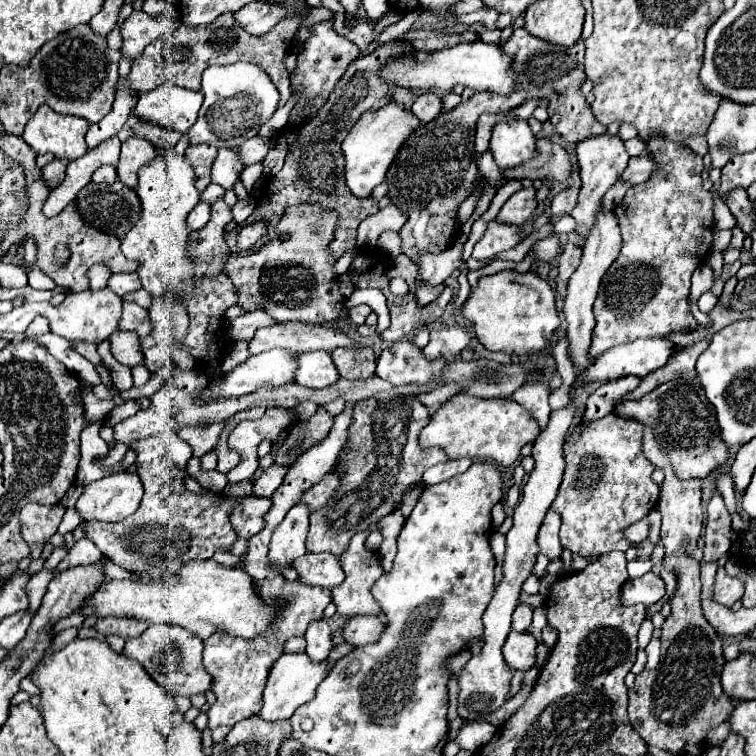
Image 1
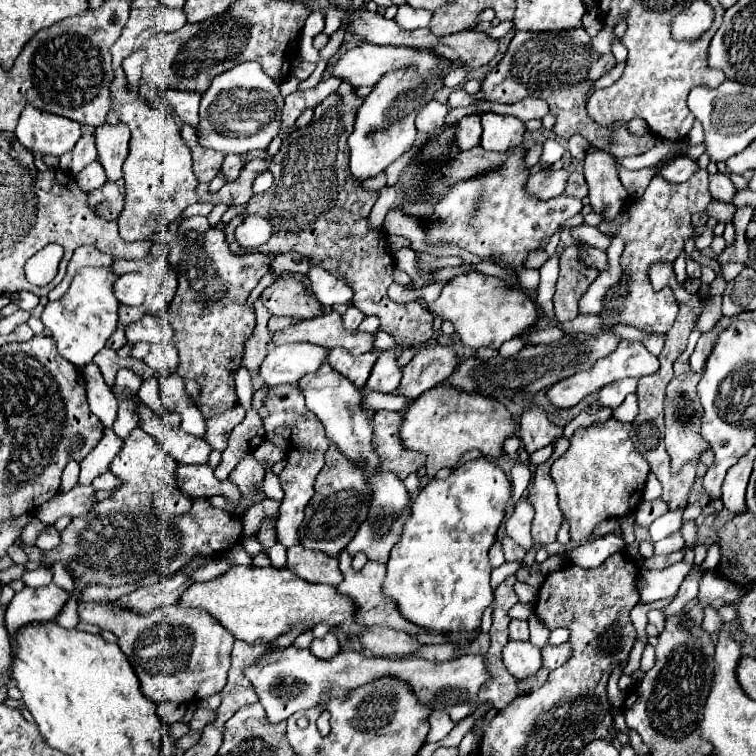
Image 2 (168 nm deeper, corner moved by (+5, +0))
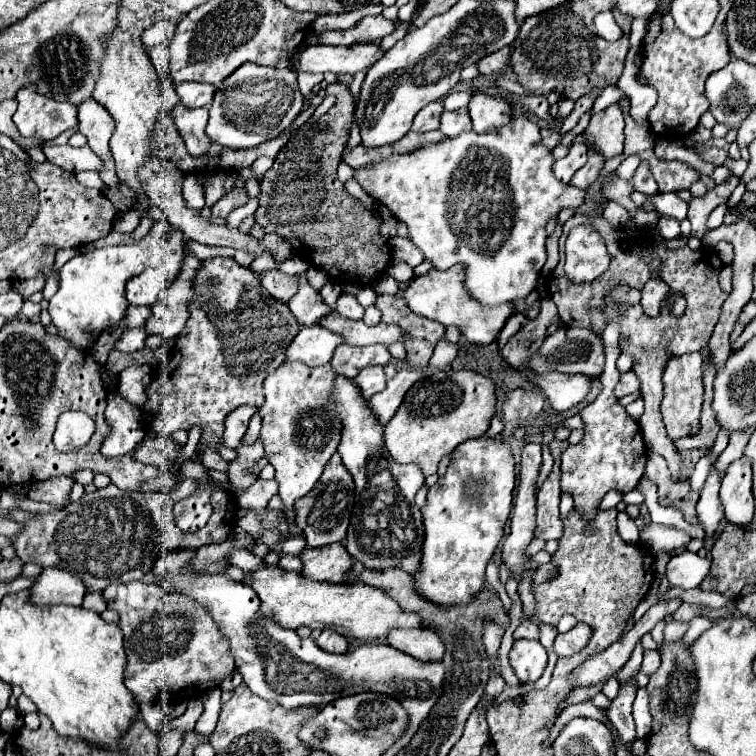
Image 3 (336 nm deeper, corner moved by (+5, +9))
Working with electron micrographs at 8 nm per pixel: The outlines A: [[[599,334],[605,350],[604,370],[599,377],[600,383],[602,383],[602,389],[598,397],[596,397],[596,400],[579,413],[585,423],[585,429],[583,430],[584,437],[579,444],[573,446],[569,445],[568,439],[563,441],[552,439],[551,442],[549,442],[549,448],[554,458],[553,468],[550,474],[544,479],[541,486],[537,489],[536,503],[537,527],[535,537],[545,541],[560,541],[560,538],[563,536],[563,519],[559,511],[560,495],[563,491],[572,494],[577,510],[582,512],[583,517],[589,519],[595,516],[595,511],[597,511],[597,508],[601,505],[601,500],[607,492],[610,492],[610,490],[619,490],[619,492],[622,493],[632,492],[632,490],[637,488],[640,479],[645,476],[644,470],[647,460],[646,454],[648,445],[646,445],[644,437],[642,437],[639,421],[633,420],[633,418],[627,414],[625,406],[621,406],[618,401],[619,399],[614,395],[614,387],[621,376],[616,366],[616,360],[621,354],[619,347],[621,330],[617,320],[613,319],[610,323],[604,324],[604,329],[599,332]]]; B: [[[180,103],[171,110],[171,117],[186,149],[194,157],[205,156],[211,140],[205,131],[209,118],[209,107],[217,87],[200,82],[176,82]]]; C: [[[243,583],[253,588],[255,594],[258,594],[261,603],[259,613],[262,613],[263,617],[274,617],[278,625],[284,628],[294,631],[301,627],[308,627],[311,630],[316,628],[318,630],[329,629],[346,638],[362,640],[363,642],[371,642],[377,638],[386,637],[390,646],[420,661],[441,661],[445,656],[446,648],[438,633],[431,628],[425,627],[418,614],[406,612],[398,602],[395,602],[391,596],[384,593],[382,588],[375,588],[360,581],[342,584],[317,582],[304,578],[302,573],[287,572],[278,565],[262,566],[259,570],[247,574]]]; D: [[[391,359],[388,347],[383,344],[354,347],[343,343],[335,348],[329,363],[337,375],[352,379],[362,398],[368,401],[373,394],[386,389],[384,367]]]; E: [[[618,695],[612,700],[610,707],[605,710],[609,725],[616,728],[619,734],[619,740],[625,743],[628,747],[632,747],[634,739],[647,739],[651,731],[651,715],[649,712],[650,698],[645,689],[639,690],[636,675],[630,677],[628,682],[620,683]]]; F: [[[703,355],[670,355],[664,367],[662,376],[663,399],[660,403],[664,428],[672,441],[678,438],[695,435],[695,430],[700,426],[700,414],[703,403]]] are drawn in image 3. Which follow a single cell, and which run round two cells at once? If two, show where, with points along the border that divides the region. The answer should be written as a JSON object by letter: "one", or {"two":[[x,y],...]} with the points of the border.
{"A":{"two":[[569,445],[560,457],[560,487],[563,490]]},"B":{"two":[[180,103],[188,107],[208,107]]},"C":{"two":[[423,627],[394,628],[387,637]]},"D":{"two":[[383,367],[381,365],[364,367],[352,379]]},"E":{"two":[[640,690],[632,703],[632,717],[637,736]]},"F":"one"}

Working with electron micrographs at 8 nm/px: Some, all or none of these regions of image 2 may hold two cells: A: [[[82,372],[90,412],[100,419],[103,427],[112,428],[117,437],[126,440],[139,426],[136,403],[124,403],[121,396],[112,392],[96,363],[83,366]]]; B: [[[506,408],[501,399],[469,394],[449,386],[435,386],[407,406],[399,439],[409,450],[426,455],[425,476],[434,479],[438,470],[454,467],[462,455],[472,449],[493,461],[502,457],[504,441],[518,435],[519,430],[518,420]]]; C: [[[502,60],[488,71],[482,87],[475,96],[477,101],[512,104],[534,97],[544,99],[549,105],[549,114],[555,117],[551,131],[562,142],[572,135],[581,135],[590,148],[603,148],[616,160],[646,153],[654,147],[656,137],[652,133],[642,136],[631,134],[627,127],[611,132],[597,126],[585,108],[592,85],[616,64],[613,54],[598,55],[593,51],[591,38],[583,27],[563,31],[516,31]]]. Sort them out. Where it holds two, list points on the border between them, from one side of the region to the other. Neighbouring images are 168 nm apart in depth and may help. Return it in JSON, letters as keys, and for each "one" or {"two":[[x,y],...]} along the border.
{"A":{"two":[[118,396],[116,398],[117,414],[112,427]]},"B":"one","C":"one"}

